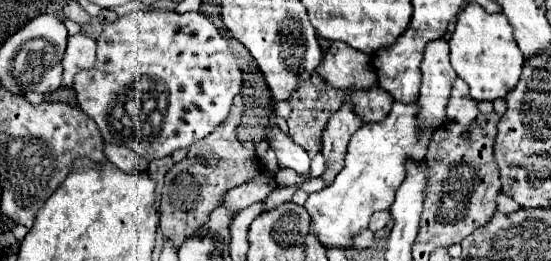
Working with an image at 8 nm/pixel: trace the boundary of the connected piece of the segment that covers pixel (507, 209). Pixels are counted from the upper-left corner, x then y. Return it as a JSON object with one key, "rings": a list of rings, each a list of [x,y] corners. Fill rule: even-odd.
{"rings":[[[498,194],[498,210],[504,212],[504,214],[510,214],[510,212],[516,212],[520,208],[518,202],[514,202],[514,198],[506,196],[506,194]]]}

